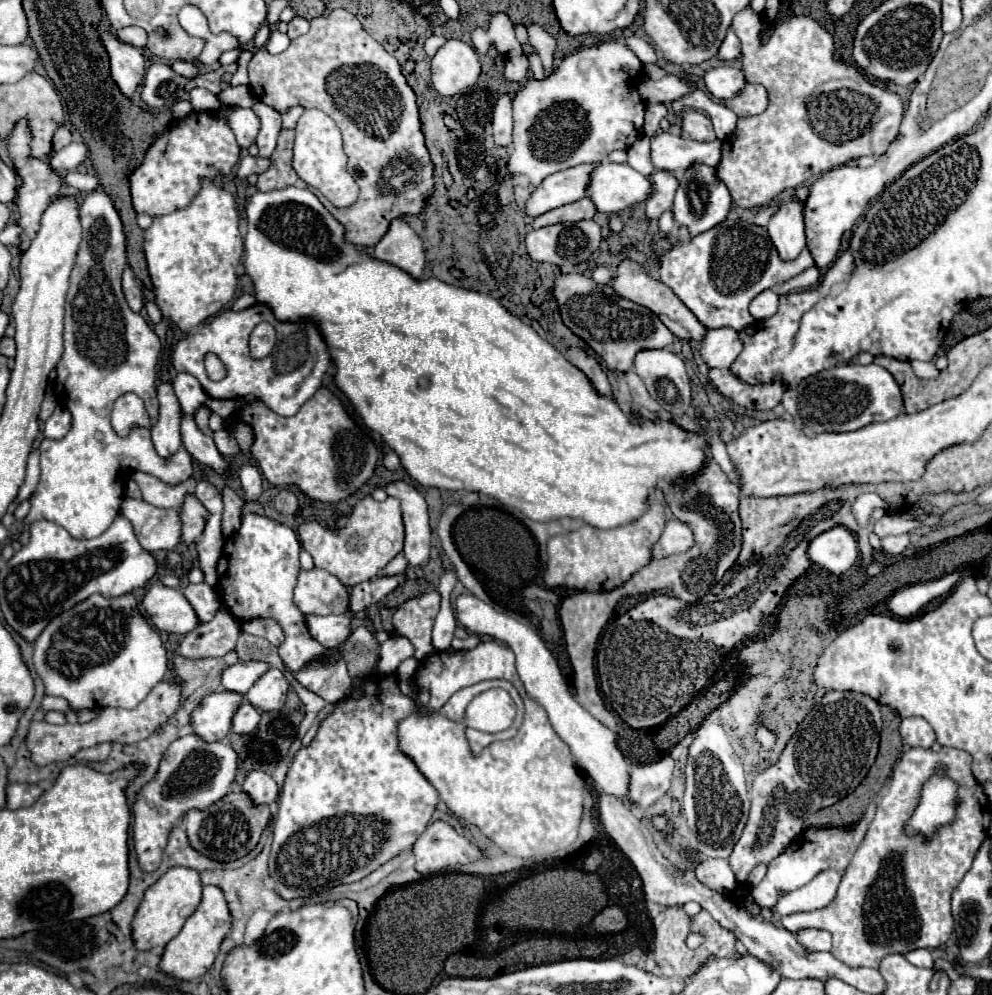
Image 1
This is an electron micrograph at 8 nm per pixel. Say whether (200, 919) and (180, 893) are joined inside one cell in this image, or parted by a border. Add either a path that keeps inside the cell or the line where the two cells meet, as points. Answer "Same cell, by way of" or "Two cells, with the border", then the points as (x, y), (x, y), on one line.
Two cells, with the border (161, 951), (179, 934), (187, 918), (199, 907), (204, 885)

